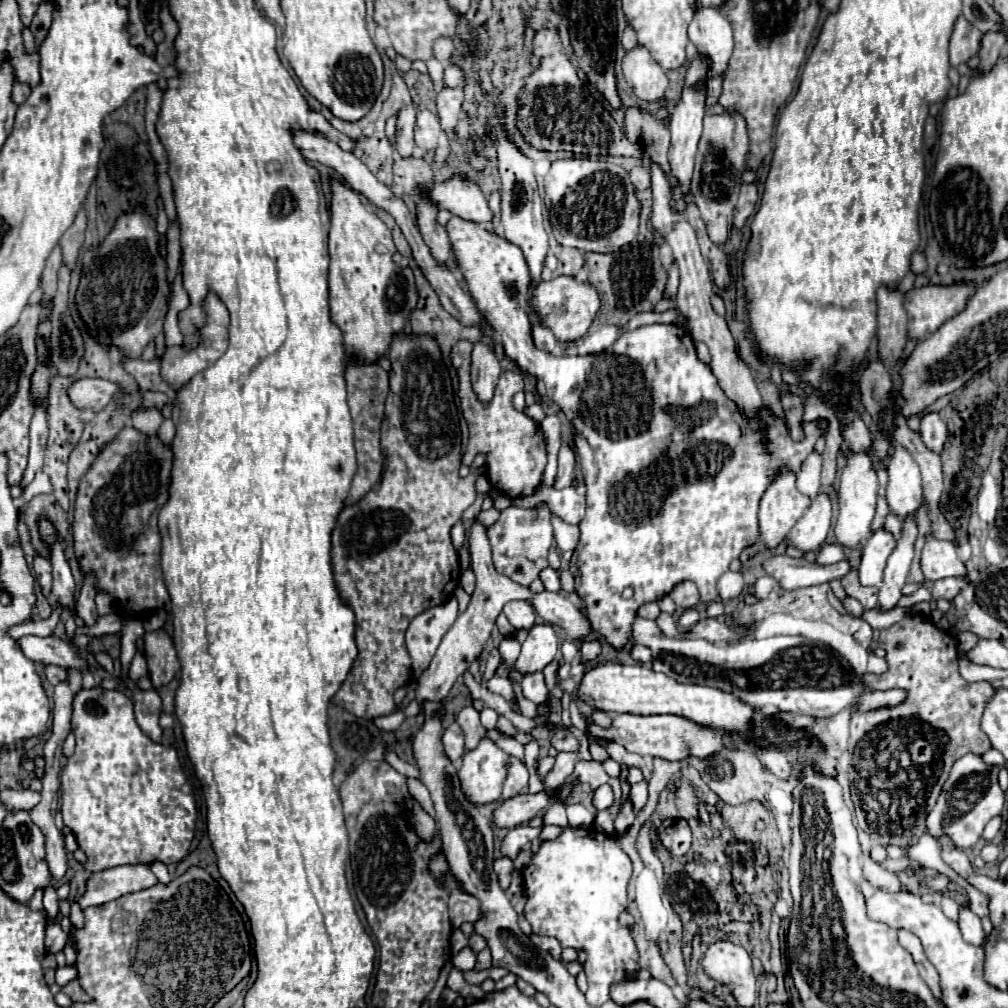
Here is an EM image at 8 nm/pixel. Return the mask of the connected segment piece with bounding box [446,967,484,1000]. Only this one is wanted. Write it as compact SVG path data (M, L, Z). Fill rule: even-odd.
M452 967L449 973L446 987L458 992L463 997L470 996L478 998L478 1000L484 998L484 992L480 990L480 986L468 984L463 977L463 973L455 967Z

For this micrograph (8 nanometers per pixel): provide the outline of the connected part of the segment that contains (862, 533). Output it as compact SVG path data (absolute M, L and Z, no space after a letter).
M866 450L850 452L846 458L846 464L842 468L840 476L840 490L838 490L838 502L840 502L840 516L836 522L836 540L842 546L848 548L858 548L864 538L872 534L870 524L874 518L874 508L876 508L876 470L872 464L872 458Z

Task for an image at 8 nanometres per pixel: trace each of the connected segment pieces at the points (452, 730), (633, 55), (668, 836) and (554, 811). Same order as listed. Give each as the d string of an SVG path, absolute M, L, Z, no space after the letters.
M458 722L450 724L444 734L442 734L442 744L444 744L444 752L446 756L456 762L462 758L464 754L464 734L462 734L462 728L458 726Z
M636 46L626 52L622 60L622 70L632 92L646 102L658 102L664 98L668 88L666 70L652 58L644 46Z
M682 818L662 822L662 826L658 828L658 836L672 856L682 856L690 850L692 834L690 834L688 822Z
M560 800L548 806L548 810L544 814L544 824L554 824L554 826L560 826L560 828L568 828L566 808L564 808L564 804Z

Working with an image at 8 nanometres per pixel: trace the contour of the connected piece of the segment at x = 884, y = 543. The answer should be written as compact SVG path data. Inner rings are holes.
M886 528L876 530L868 538L866 546L862 548L862 562L860 562L860 568L858 568L860 582L864 586L874 586L876 582L882 580L886 558L890 556L894 546L896 546L896 538Z

